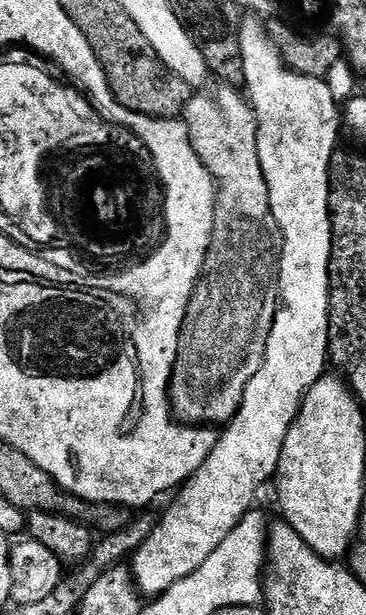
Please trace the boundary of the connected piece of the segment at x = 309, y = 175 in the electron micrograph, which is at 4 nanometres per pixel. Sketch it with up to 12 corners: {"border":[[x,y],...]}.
{"border":[[239,34],[277,217],[267,360],[130,560],[147,597],[256,506],[329,367],[341,107]]}

